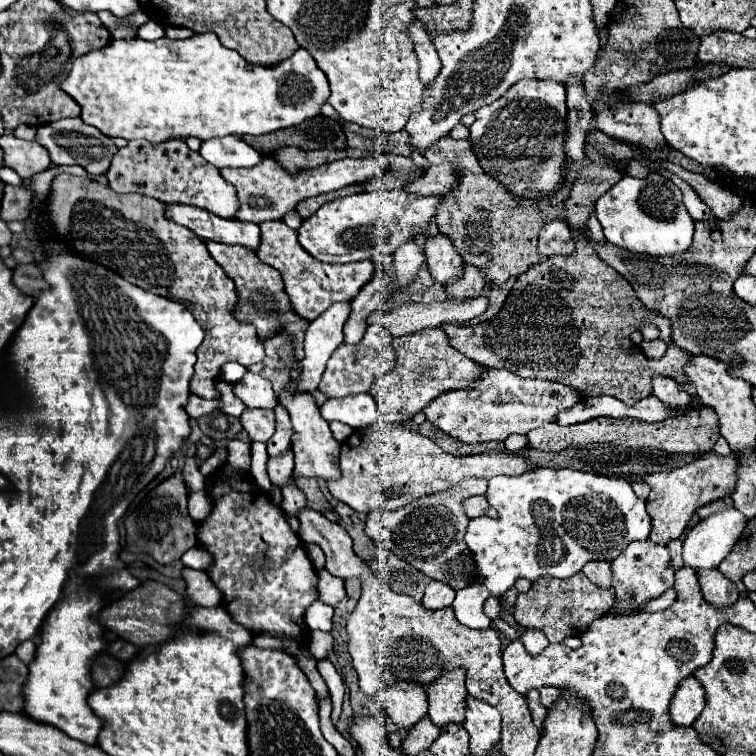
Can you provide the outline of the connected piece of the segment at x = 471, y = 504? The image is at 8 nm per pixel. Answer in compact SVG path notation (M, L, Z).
M469 497L463 501L463 509L465 509L465 515L469 519L475 519L475 517L481 517L487 513L489 505L487 505L487 499L485 497Z

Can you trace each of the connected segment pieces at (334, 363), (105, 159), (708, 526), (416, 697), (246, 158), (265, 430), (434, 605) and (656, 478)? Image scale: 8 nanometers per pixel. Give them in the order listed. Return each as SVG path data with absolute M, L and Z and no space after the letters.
M371 325L371 327L367 327L365 337L357 345L341 343L333 351L331 359L327 361L327 369L319 383L319 391L323 395L335 397L335 399L341 399L341 397L347 397L353 393L371 393L373 383L377 381L377 375L385 375L397 365L397 351L393 351L391 341L393 341L393 337L389 335L389 331L383 325Z
M75 117L75 119L59 119L59 121L53 121L49 125L37 127L35 141L49 149L51 161L55 165L83 165L93 175L105 173L109 169L113 153L117 151L117 147L109 141L109 137L105 137L99 129L83 123L79 117Z
M725 509L699 521L683 541L683 561L691 569L713 569L733 549L745 529L745 515Z
M397 683L385 687L385 711L401 733L413 729L427 715L425 689L413 683Z
M227 135L221 139L207 139L201 145L201 155L211 165L223 169L223 167L255 167L263 155L255 151L251 145L241 141L239 137Z
M246 408L241 415L243 429L249 433L251 441L269 441L275 433L275 414L268 409Z
M431 581L425 589L425 595L423 595L423 605L427 609L443 609L443 607L449 607L455 599L455 591L441 583L441 581Z
M707 453L701 455L699 459L695 459L689 465L683 465L679 469L671 469L667 473L651 473L651 475L643 475L643 477L631 477L631 475L623 475L629 481L637 481L637 479L645 479L651 487L649 493L649 515L653 521L653 529L649 539L653 543L665 545L671 539L681 537L681 533L685 531L689 519L693 517L693 513L717 499L723 499L725 495L731 495L735 491L735 481L737 481L737 467L739 467L739 455L731 453L727 457L721 457L717 453Z

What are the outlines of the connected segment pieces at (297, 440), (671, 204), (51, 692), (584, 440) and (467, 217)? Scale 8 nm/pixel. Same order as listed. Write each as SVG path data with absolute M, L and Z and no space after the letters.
M281 393L279 399L283 401L285 409L291 415L293 421L293 453L295 453L295 469L293 469L293 481L297 477L315 477L315 479L341 479L341 471L337 467L337 455L341 453L341 443L333 437L329 423L321 417L319 407L315 399L309 393L297 393L297 395L287 395Z
M653 173L643 179L625 175L597 201L597 221L603 227L605 239L621 249L665 257L685 251L691 245L695 221L685 211L681 189L667 177Z
M73 577L65 587L65 601L47 615L41 629L41 643L37 645L37 657L29 665L29 679L25 685L25 713L35 721L51 723L83 743L95 743L101 729L101 721L87 705L87 697L93 691L89 677L89 661L105 649L101 639L103 627L91 619L101 609L101 597L89 591L91 585Z
M701 407L699 411L691 411L687 415L675 417L675 419L667 419L657 423L647 423L630 419L609 419L607 417L597 417L589 419L585 423L577 423L577 425L555 425L555 423L547 423L545 427L533 429L527 433L529 439L529 447L541 449L541 451L561 451L565 447L578 447L593 443L613 443L615 446L627 447L627 449L659 449L659 451L667 451L667 453L705 453L711 451L715 441L719 437L719 421L713 409L709 407Z
M445 135L425 151L425 159L430 164L452 162L461 167L457 187L441 195L445 203L437 207L437 227L441 233L453 239L455 249L465 263L487 269L491 283L503 283L511 275L517 277L541 261L537 237L545 223L535 199L529 199L529 203L519 203L519 199L513 199L497 180L485 175L471 151L469 141L457 141Z

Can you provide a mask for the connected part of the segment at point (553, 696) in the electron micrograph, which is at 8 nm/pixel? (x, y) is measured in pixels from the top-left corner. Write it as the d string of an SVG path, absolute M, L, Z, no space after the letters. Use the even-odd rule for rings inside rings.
M541 687L539 693L541 693L541 703L545 707L553 707L553 703L557 703L557 699L563 697L563 691L557 687Z

